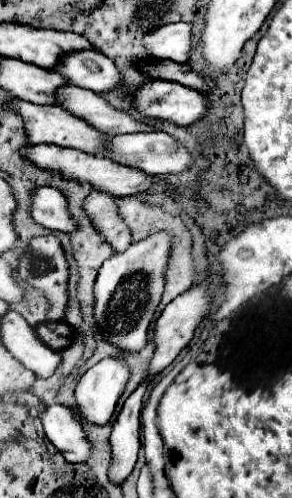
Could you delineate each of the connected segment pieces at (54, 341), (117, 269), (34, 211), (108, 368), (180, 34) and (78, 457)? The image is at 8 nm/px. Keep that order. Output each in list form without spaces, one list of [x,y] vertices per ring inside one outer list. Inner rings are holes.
[[[43,322],[37,326],[35,332],[37,332],[39,340],[43,344],[47,344],[49,348],[53,348],[55,352],[61,352],[73,340],[73,330],[65,322]]]
[[[157,232],[145,240],[133,242],[125,252],[113,254],[111,258],[107,258],[97,274],[97,280],[95,280],[95,324],[101,332],[101,336],[109,344],[117,346],[123,352],[139,352],[147,344],[149,322],[151,322],[151,316],[153,316],[159,300],[161,300],[163,286],[165,286],[165,268],[167,268],[167,260],[169,260],[169,250],[171,250],[171,236],[167,232]]]
[[[35,188],[31,192],[31,218],[49,230],[75,230],[75,220],[71,220],[67,202],[57,188]]]
[[[119,358],[101,360],[89,368],[75,388],[75,400],[81,416],[95,426],[109,424],[127,380],[129,368]]]
[[[163,24],[143,34],[145,52],[157,60],[173,60],[185,64],[191,52],[191,24]]]
[[[51,404],[41,414],[41,420],[49,442],[69,462],[85,462],[89,458],[91,442],[87,440],[81,424],[75,420],[73,410],[63,404]]]

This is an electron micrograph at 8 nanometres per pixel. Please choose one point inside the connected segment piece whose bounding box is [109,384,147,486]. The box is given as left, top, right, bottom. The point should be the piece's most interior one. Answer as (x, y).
(125, 442)

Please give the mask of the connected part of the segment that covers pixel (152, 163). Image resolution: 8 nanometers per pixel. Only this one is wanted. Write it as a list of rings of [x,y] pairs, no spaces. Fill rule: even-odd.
[[[133,132],[133,134],[121,134],[121,136],[109,136],[107,138],[107,150],[105,156],[117,164],[139,168],[147,174],[171,174],[171,172],[183,172],[193,162],[187,148],[171,138],[165,132]]]

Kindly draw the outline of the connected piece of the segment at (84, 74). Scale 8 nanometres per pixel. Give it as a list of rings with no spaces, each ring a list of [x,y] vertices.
[[[97,50],[67,52],[51,72],[61,74],[69,86],[89,88],[93,92],[117,90],[121,82],[121,74],[115,64]]]

